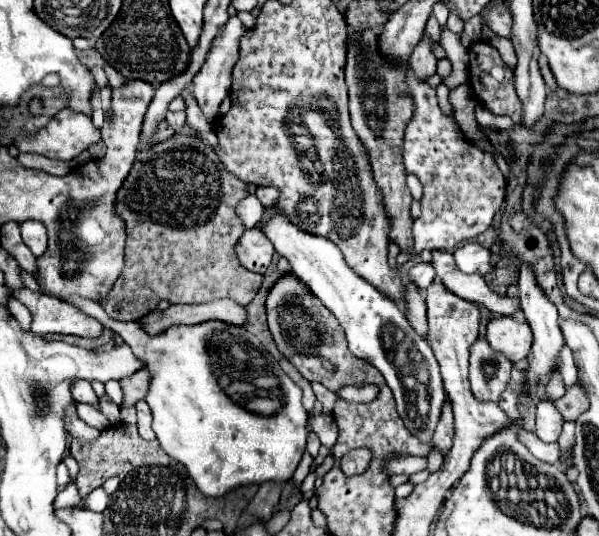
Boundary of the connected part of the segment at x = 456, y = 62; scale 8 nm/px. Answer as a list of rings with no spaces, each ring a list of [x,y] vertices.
[[[443,27],[441,29],[439,45],[445,49],[445,55],[453,63],[453,73],[447,79],[443,79],[443,83],[449,89],[455,89],[457,85],[467,83],[467,63],[469,63],[469,55],[467,55],[467,47],[463,47],[459,35],[455,35],[447,27]]]

